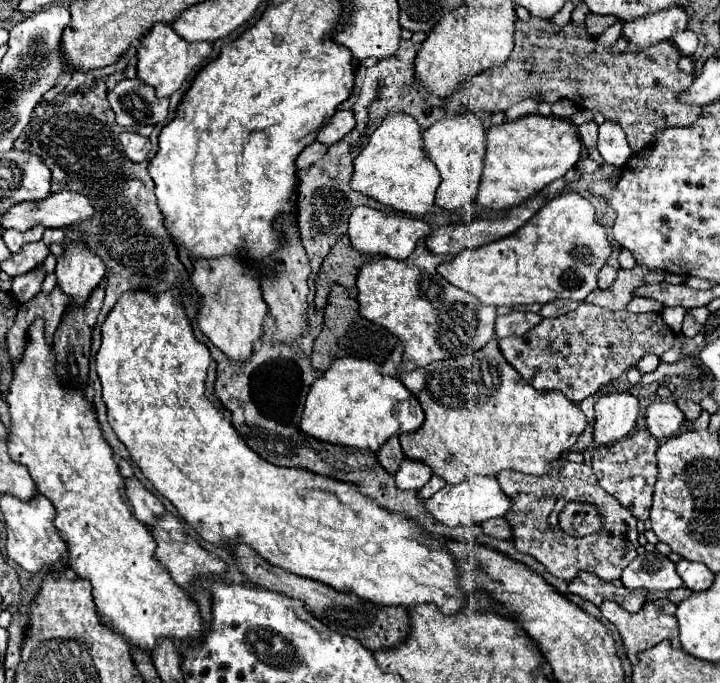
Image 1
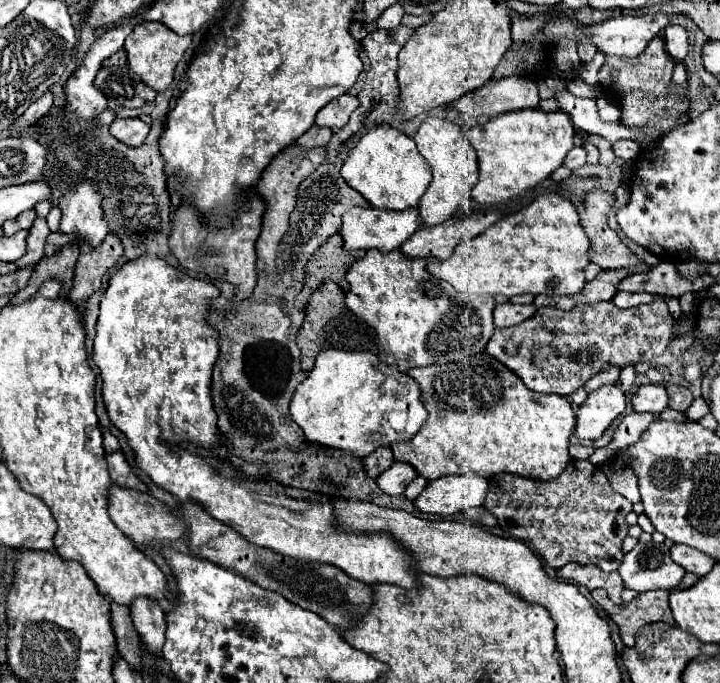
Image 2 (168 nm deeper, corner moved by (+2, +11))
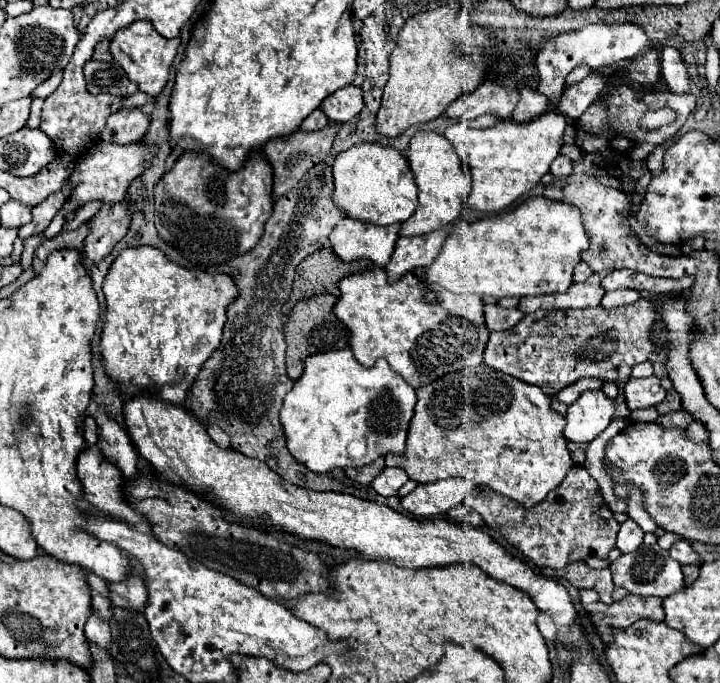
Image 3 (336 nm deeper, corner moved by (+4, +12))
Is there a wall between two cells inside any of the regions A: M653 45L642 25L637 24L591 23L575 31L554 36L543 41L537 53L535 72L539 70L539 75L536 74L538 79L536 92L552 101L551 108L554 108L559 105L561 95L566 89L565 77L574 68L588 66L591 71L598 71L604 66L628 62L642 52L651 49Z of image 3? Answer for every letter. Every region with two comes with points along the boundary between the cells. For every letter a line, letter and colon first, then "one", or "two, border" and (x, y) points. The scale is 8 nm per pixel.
A: one

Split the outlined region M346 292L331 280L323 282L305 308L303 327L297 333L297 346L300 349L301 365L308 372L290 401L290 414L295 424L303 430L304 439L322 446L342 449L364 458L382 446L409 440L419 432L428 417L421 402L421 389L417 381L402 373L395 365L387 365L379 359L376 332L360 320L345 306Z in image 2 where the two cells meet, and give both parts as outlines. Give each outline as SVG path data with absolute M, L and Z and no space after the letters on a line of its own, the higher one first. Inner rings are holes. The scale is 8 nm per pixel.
M331 280L323 282L305 308L303 327L297 333L297 346L300 349L301 365L304 371L311 372L315 366L318 353L324 349L342 349L345 351L372 351L377 352L378 341L376 332L360 320L355 313L345 306L346 292Z
M324 349L318 353L315 366L300 383L290 401L290 414L295 424L303 430L304 439L322 446L342 449L364 458L382 446L409 440L419 432L428 417L421 402L421 389L417 381L402 373L395 365L382 363L377 352Z

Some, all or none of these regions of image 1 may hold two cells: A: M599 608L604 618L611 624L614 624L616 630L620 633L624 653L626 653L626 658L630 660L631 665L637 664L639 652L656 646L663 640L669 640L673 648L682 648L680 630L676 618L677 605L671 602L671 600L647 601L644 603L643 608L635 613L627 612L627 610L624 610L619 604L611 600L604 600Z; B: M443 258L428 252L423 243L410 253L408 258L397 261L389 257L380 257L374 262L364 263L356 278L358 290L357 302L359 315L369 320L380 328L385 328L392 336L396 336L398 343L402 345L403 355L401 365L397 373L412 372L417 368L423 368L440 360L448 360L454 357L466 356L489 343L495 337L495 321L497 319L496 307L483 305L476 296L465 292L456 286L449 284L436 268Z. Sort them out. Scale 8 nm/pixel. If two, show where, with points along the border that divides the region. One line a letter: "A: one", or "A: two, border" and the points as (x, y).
A: one
B: one

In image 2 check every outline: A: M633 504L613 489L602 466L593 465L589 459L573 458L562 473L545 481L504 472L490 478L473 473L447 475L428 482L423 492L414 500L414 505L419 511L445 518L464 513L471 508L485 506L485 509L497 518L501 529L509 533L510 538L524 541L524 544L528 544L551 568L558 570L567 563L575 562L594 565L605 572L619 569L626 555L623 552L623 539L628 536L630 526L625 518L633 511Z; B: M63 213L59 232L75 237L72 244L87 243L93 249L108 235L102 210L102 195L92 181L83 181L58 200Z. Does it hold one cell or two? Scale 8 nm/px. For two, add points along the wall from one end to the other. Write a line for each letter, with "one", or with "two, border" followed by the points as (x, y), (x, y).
A: two, border (488, 478), (488, 488), (482, 502), (483, 505)
B: one

